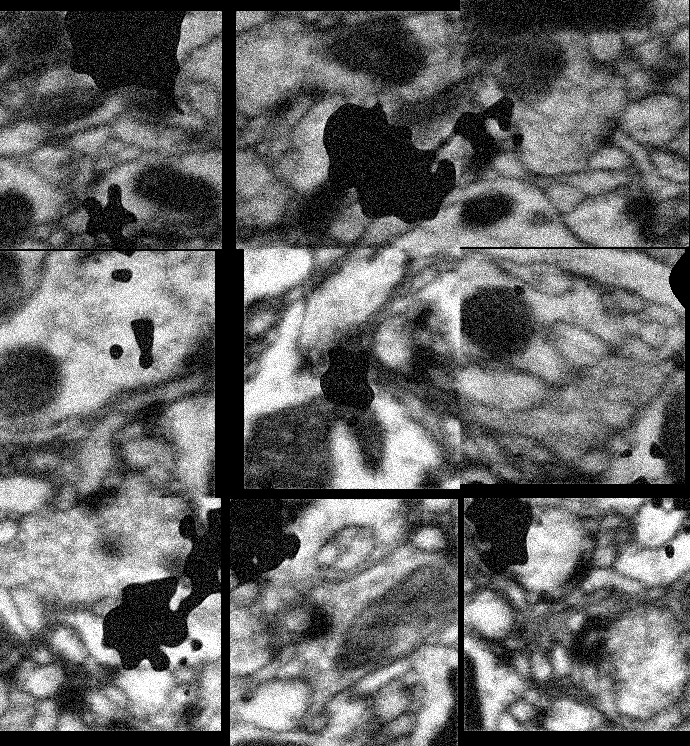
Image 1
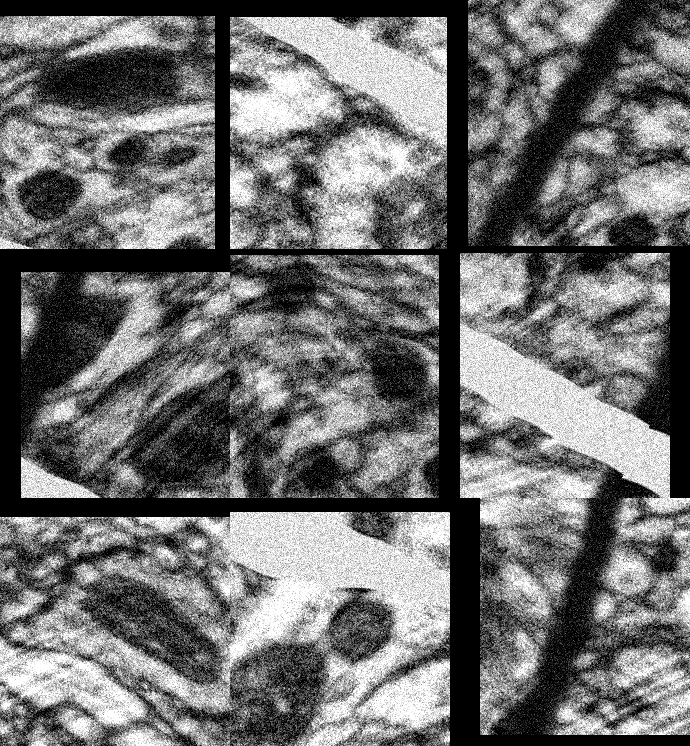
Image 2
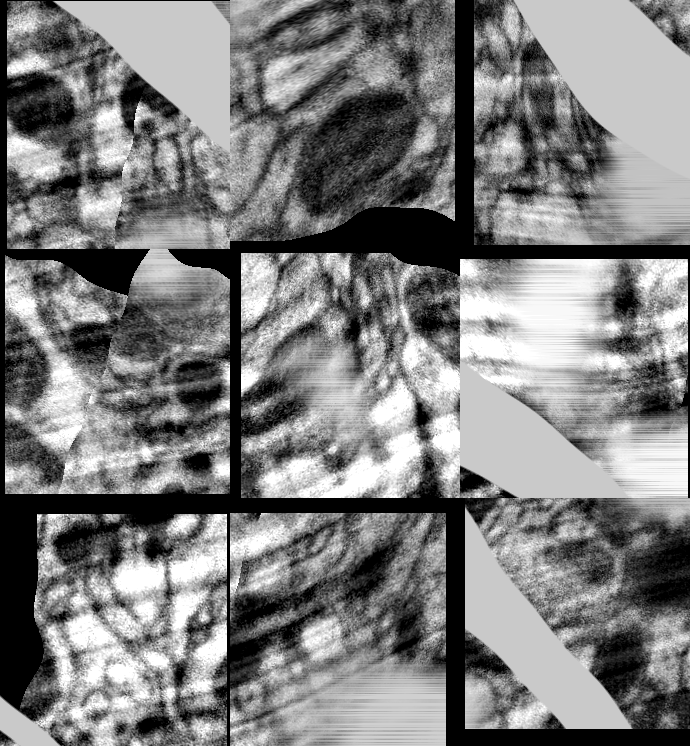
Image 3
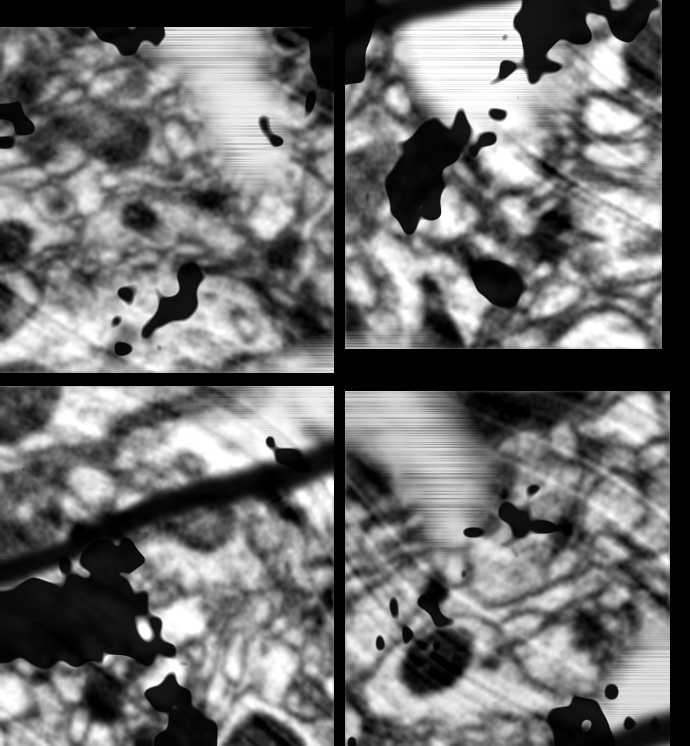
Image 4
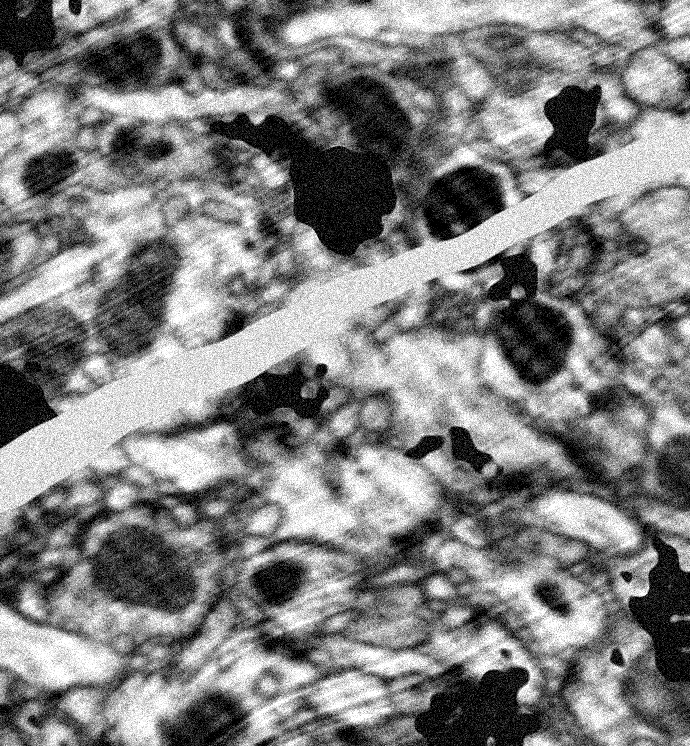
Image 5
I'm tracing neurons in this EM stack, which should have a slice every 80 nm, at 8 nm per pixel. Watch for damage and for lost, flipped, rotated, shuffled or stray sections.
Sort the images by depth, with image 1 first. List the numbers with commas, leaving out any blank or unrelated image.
1, 4, 3, 2, 5

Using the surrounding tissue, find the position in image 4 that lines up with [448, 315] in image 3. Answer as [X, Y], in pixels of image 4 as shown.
[15, 401]

